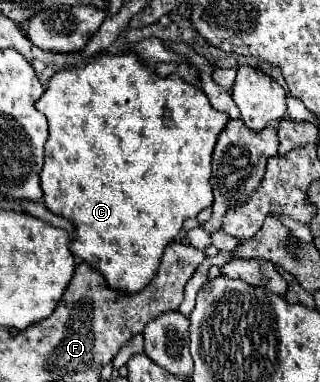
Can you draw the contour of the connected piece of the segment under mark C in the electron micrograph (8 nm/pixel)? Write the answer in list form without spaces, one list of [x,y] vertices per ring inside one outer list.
[[[119,53],[119,55],[99,55],[93,61],[89,61],[83,67],[71,67],[57,71],[49,83],[41,99],[35,103],[37,111],[41,111],[49,121],[49,139],[45,143],[45,165],[41,171],[41,189],[43,189],[43,203],[45,207],[69,221],[75,223],[77,231],[71,243],[71,251],[79,255],[83,261],[87,261],[95,271],[99,271],[107,281],[109,287],[119,291],[141,291],[155,275],[157,267],[163,257],[163,249],[167,243],[171,243],[177,233],[181,231],[185,219],[195,219],[205,207],[213,203],[213,189],[209,183],[211,177],[211,155],[213,147],[217,143],[219,133],[229,121],[229,115],[225,111],[215,111],[207,99],[207,95],[185,83],[179,77],[159,77],[151,67],[147,67],[137,53]]]

